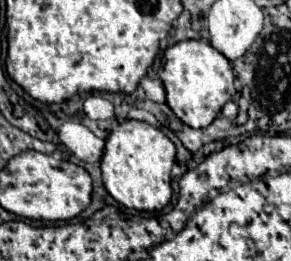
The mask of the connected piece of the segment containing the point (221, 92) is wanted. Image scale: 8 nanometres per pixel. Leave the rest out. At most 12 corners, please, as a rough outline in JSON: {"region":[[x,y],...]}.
{"region":[[206,40],[164,52],[172,112],[206,128],[234,94],[234,72]]}

